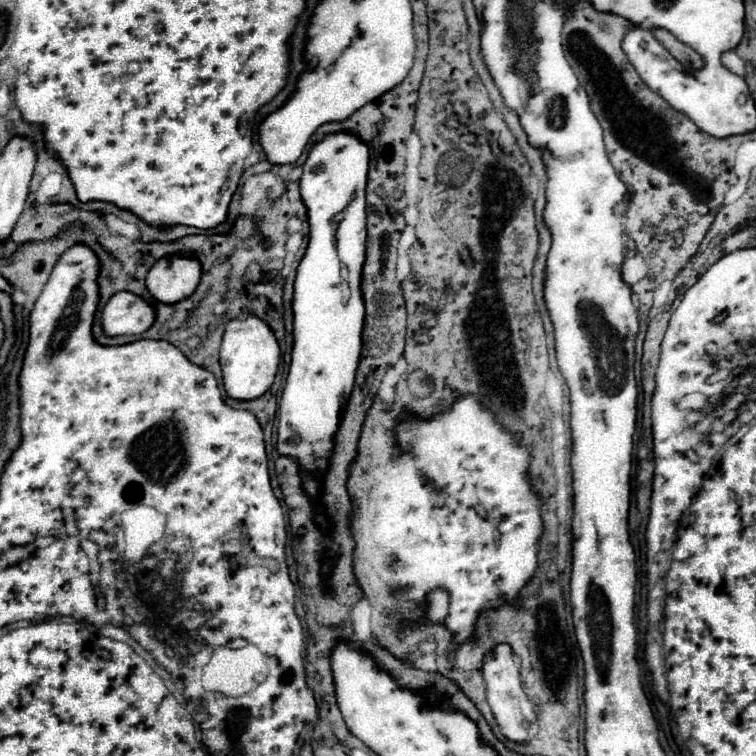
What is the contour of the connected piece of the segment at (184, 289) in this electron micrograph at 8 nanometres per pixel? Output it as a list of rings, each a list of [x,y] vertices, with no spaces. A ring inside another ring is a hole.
[[[166,256],[150,268],[146,288],[158,302],[174,304],[196,290],[200,276],[202,264],[196,256]]]

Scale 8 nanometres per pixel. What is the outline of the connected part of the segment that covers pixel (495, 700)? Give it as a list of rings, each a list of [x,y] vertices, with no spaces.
[[[496,644],[484,658],[482,674],[484,674],[484,680],[486,680],[488,704],[492,706],[492,712],[496,716],[496,722],[498,722],[502,734],[508,740],[524,742],[530,736],[528,728],[534,722],[534,706],[524,694],[524,688],[522,688],[522,682],[520,682],[520,672],[518,672],[512,648],[508,644]]]

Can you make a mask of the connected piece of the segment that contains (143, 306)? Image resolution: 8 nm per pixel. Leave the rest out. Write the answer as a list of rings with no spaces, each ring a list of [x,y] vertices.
[[[132,292],[114,294],[102,312],[104,332],[108,336],[142,334],[154,322],[156,322],[156,308]]]

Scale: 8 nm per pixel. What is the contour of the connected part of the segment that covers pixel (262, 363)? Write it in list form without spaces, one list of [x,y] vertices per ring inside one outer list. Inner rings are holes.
[[[258,316],[230,320],[220,346],[220,366],[224,374],[224,388],[230,398],[254,400],[262,396],[272,386],[280,366],[280,344],[272,328],[268,328],[268,324]]]

